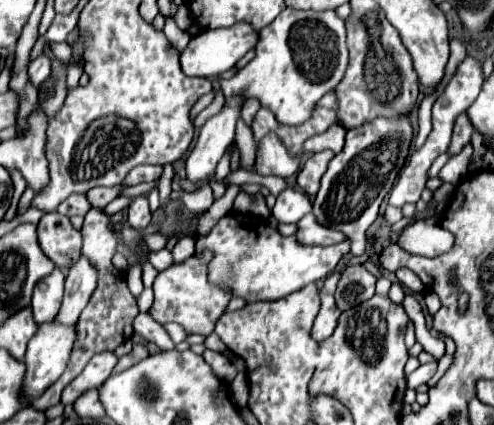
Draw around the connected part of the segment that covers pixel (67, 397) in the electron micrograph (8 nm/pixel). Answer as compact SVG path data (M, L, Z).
M101 352L101 354L95 354L89 364L85 366L85 370L73 380L67 384L67 388L63 390L61 394L61 402L63 406L71 406L75 402L75 398L83 392L83 390L89 390L89 388L99 388L113 372L117 364L117 358L113 356L113 352Z

